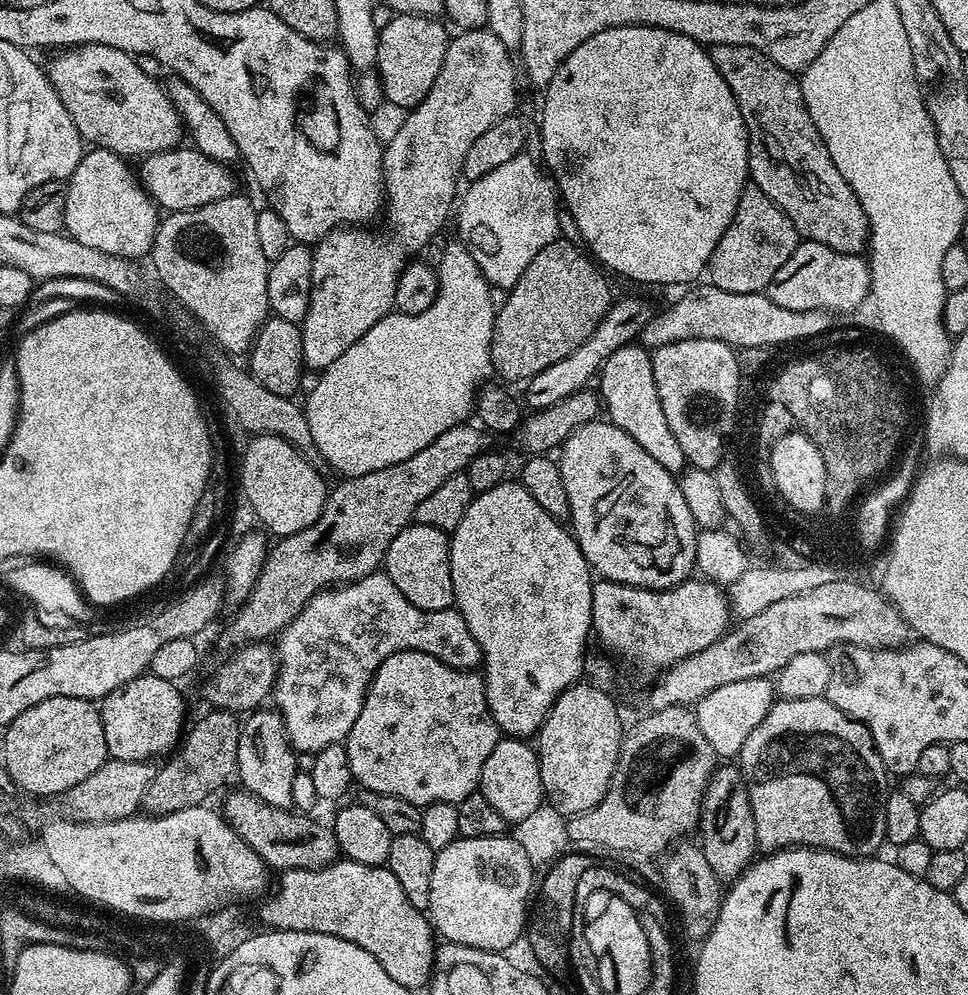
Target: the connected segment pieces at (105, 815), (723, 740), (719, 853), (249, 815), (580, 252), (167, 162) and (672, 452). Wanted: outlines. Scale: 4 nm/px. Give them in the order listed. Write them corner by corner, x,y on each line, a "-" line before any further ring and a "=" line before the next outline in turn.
109,758
83,782
71,787
60,798
67,817
77,823
114,821
135,815
143,805
145,792
157,769
151,761
=
759,676
746,678
742,682
729,682
727,686
718,686
718,690
710,690
701,700
696,701
694,711
698,730
710,742
717,757
739,757
742,746
746,746
746,738
758,727
758,722
766,718
766,714
774,703
774,684
771,679
=
721,765
712,773
700,807
699,836
702,852
721,882
735,880
755,861
759,849
757,827
754,826
748,788
739,767
=
239,791
225,798
222,815
238,834
238,838
242,838
246,846
254,850
254,854
263,858
269,869
289,872
292,868
325,868
341,855
336,835
327,823
319,824
308,816
295,816
295,811
270,806
250,791
=
557,238
550,242
550,246
542,246
542,250
538,250
538,255
530,261
530,266
522,270
522,278
518,278
516,285
507,289
505,296
508,297
505,298
504,305
501,303
497,307
490,342
492,370
497,377
500,375
504,380
527,382
534,374
542,374
546,366
554,366
554,362
562,362
566,354
574,354
574,350
578,350
578,346
582,346
582,342
594,334
598,322
602,322
608,313
608,307
614,299
614,291
608,285
609,277
579,243
571,244
564,239
=
181,146
143,157
138,164
138,179
148,195
165,213
185,212
237,195
236,176
229,165
218,162
197,148
=
636,342
614,350
598,373
599,384
598,395
606,416
608,412
607,419
630,434
630,438
634,438
658,466
673,474
683,472
686,461
682,446
678,446
678,438
674,438
674,430
670,430
670,422
666,422
666,414
662,414
662,402
652,373
652,352

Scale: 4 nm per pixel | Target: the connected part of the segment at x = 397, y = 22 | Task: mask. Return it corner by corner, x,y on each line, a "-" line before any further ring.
396,14
388,19
392,20
385,24
383,21
379,29
375,71
380,72
380,84
384,87
385,98
403,110
411,110
426,98
430,86
434,86
434,78
438,78
446,58
450,32
439,24
439,19
430,16

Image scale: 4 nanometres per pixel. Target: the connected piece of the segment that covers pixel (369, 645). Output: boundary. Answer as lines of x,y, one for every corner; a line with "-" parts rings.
383,570
374,571
348,584
338,584
316,592
314,598
304,604
303,610
281,630
274,647
278,667
276,687
272,690
271,699
276,700
275,711
284,719
284,733
288,736
288,743
300,754
315,754
326,746
347,741
362,710
368,683
374,678
378,666
390,658
390,654
405,650
425,652
446,666
461,670
476,670
482,664
478,642
474,642
470,626
466,626
462,614
455,607
427,612
414,606

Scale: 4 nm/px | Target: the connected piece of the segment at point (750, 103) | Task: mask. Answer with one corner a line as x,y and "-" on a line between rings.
713,44
708,48
708,56
714,66
718,66
718,74
726,78
726,86
730,86
738,102
738,110
742,110
748,131
748,174
751,183
776,203
790,222
794,222
797,237
830,246
830,250
842,254
863,253
870,244
870,229
862,202
858,202
858,194
850,190
850,182
846,182
841,168
834,166
834,158
830,158
830,150
826,150
826,142
822,134
818,134
818,126
814,126
810,110
806,110
799,79
750,46

